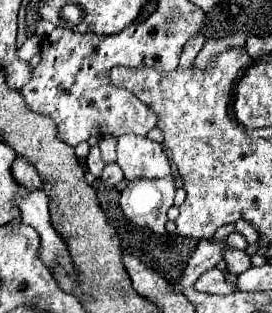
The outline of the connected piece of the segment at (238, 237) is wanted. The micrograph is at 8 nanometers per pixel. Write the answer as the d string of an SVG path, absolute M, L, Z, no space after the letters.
M233 231L227 239L223 241L215 241L215 239L201 239L191 255L191 259L187 261L187 269L185 269L185 275L181 277L181 281L177 285L173 285L173 289L177 293L181 293L183 287L187 285L193 285L201 273L205 273L207 269L213 269L225 255L225 251L229 249L241 249L245 251L247 249L247 241L241 233Z

